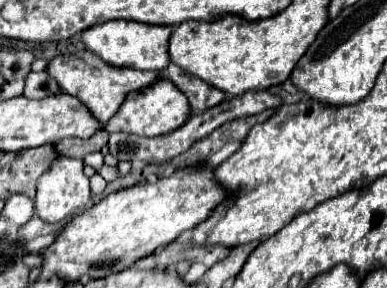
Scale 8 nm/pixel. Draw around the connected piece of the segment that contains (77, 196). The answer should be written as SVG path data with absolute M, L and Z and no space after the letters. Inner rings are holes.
M59 156L51 164L51 170L43 174L37 182L37 196L35 196L35 212L45 222L61 222L75 214L77 208L85 206L91 198L89 178L83 174L83 160Z

